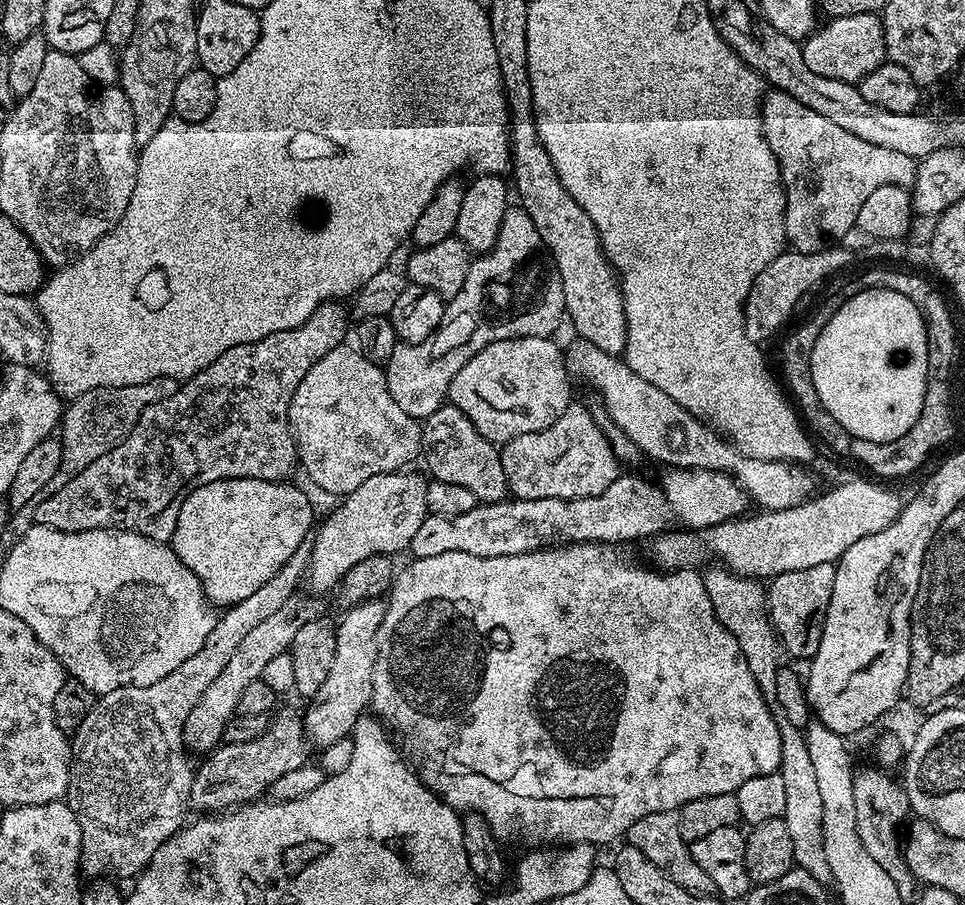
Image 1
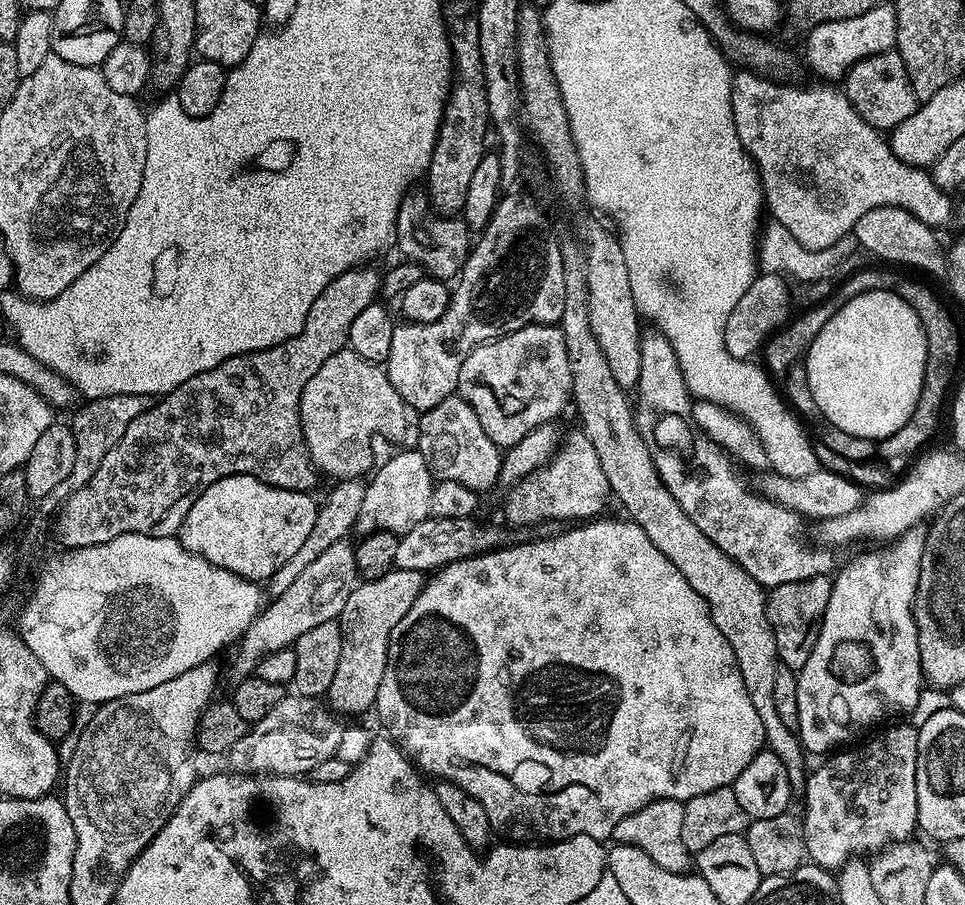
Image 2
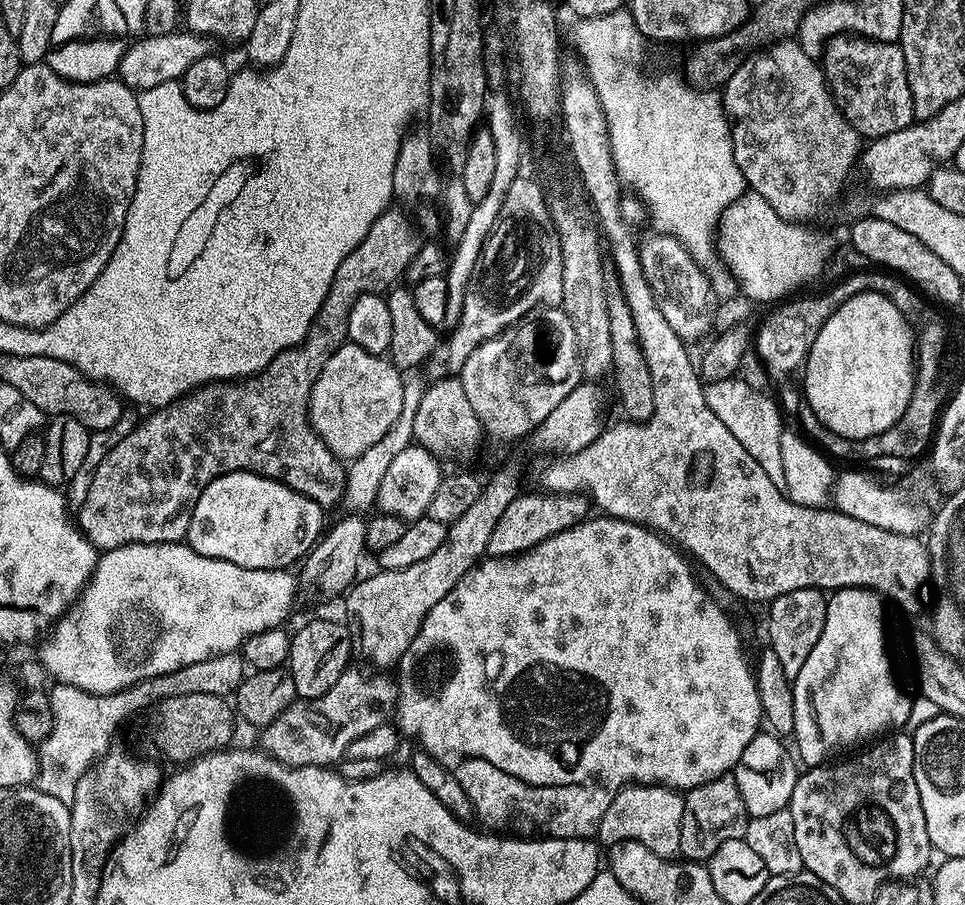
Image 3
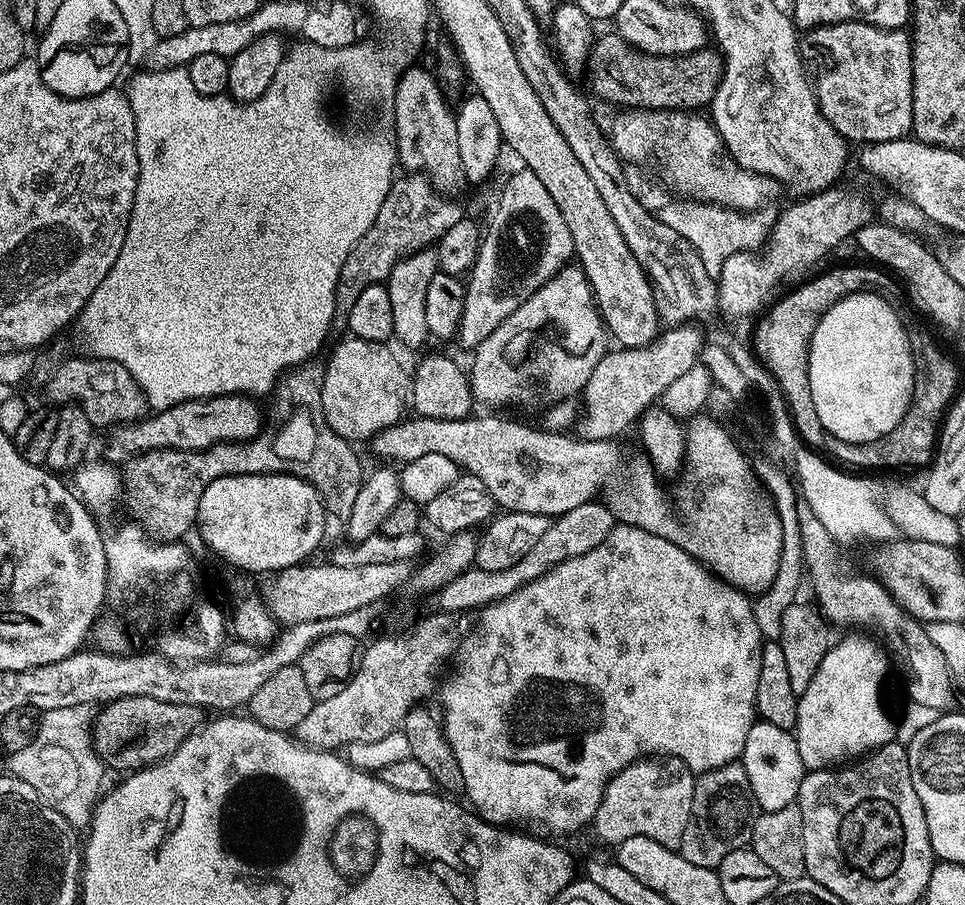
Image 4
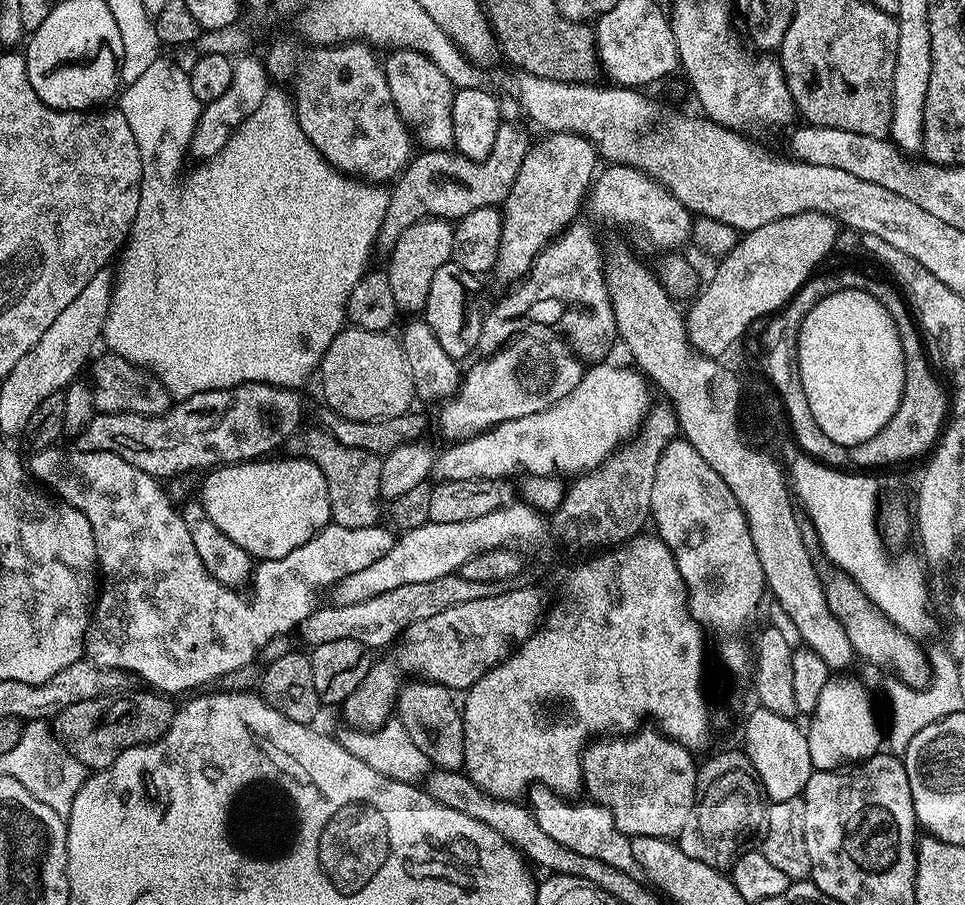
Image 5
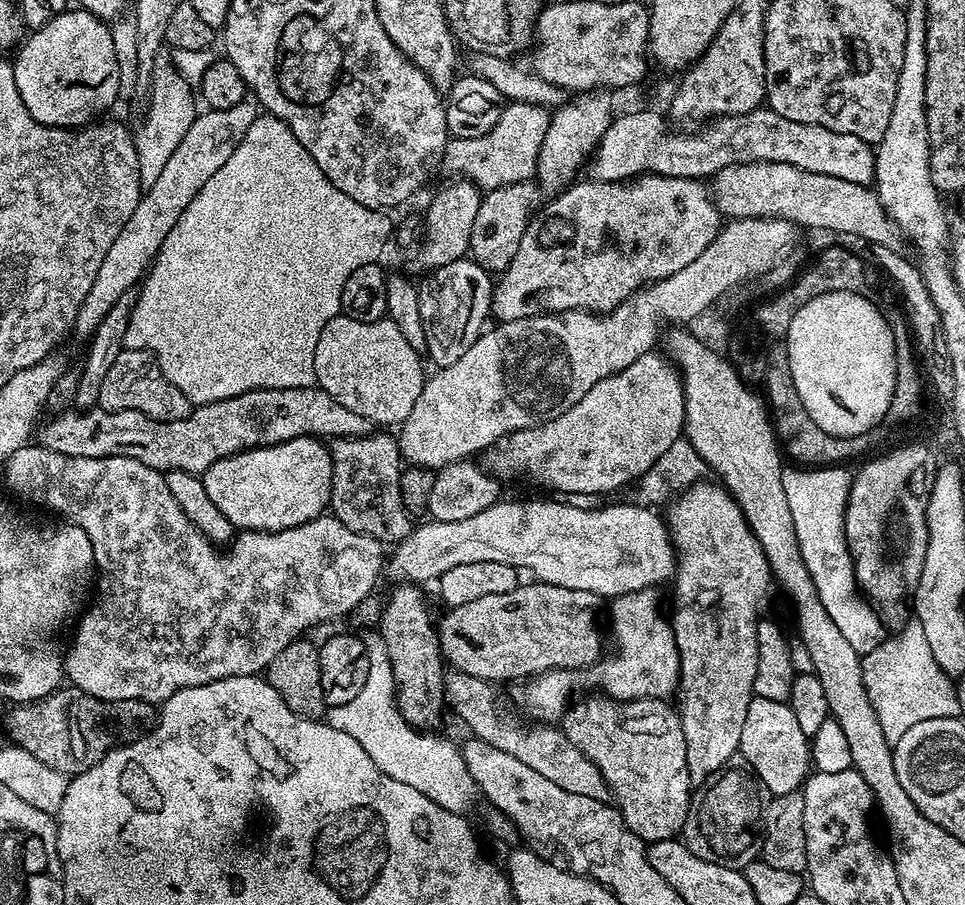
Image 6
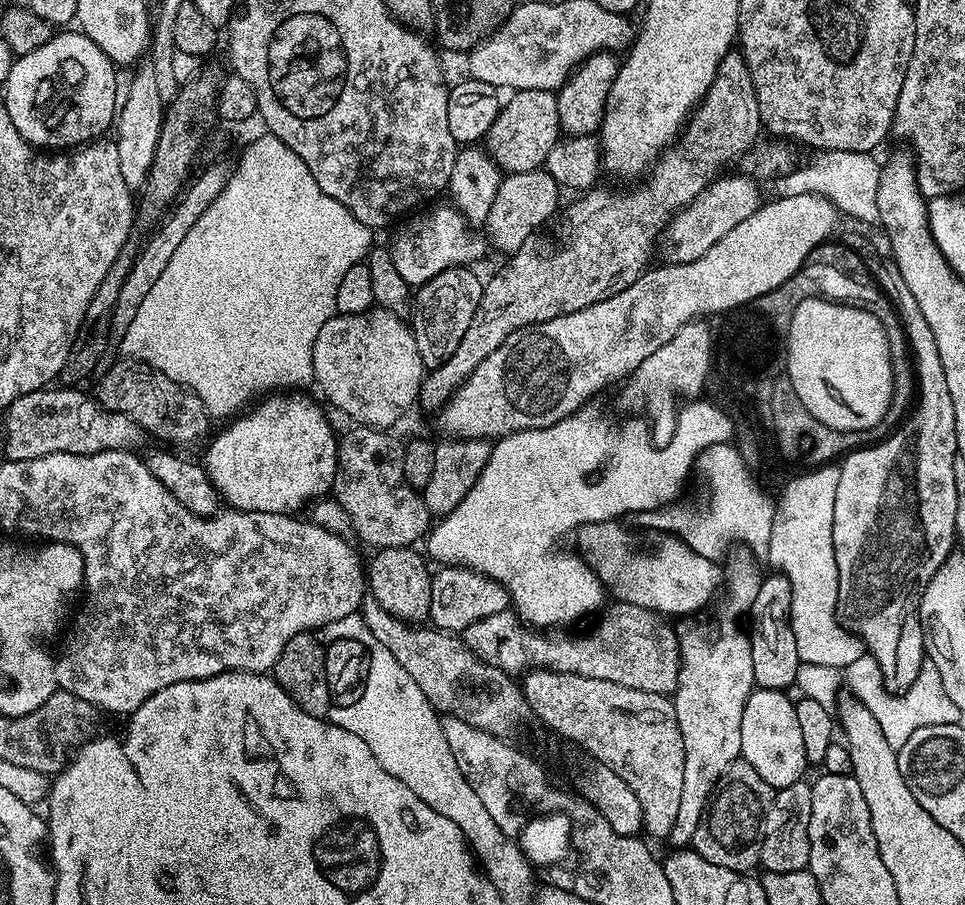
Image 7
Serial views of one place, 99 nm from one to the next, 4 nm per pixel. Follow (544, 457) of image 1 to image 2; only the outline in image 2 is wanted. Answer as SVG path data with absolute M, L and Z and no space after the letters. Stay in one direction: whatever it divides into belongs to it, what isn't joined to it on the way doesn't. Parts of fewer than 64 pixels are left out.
M579 430L565 435L551 460L544 467L534 470L526 478L507 489L508 501L504 504L504 516L512 524L524 528L527 524L540 524L543 520L572 520L568 522L584 522L601 515L600 512L610 501L610 489L606 482L606 474L602 470L602 462L598 462L598 453L590 446L590 438Z

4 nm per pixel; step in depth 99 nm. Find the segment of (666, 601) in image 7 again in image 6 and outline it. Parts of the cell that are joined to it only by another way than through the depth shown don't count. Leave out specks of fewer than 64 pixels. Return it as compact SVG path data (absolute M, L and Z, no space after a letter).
M552 498L556 500L507 500L501 499L499 502L491 504L486 510L482 510L482 514L474 514L474 518L466 518L466 522L438 522L429 519L428 524L417 523L412 529L412 533L405 538L401 544L395 545L391 549L390 555L386 560L387 575L393 576L396 582L424 582L420 580L439 581L442 574L446 574L446 570L450 570L454 566L466 566L470 562L506 562L506 566L523 570L529 568L533 572L535 579L542 584L553 584L554 586L566 586L570 590L586 590L590 594L601 598L615 598L622 594L630 594L631 592L641 592L647 588L656 588L673 579L676 570L676 549L672 546L672 537L668 535L668 525L662 519L659 511L653 510L651 507L644 507L635 502L628 504L608 504L605 508L579 508L579 503L568 502L572 504L563 504L563 499Z

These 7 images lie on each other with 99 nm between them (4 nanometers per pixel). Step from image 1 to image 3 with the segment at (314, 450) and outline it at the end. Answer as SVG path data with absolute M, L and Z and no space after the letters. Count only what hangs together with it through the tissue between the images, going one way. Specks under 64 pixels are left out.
M343 344L330 362L322 366L322 374L314 382L308 403L312 428L341 461L354 461L394 426L394 418L402 411L403 385L401 369L391 359L375 356L353 344Z

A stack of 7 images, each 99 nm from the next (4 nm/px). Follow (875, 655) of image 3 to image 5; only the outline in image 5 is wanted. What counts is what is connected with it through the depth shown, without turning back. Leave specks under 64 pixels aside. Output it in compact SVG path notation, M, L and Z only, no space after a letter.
M829 678L809 720L812 721L806 724L806 735L813 769L835 772L857 762L871 761L868 759L881 751L880 728L872 713L872 700L868 697L867 690L856 680Z

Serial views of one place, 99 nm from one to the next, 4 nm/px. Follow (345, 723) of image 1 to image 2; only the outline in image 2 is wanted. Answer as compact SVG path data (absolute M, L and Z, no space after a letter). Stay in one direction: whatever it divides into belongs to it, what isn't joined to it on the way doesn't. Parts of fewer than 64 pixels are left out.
M397 567L378 578L357 583L350 598L346 598L346 606L342 606L338 619L342 630L342 655L338 657L338 670L326 694L329 705L348 712L364 712L367 708L369 711L375 705L382 674L386 674L390 634L394 626L406 618L406 610L410 610L425 583L425 573Z

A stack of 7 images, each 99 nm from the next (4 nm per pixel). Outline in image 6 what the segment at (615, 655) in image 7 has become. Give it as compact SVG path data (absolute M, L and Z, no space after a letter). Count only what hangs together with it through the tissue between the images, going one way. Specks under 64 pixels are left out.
M517 583L516 588L510 590L510 594L486 594L474 602L466 602L457 608L448 608L441 620L439 617L440 655L444 657L449 669L489 682L523 682L555 668L587 670L601 659L606 648L605 633L604 636L600 633L601 597L586 590L570 590L566 586L531 583Z

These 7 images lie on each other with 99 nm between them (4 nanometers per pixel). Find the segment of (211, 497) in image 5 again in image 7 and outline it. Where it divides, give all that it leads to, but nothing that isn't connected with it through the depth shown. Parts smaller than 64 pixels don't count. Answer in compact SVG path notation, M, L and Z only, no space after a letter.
M300 390L269 395L259 401L261 404L257 408L249 407L231 422L225 423L228 425L216 437L211 437L212 445L202 457L202 463L220 492L221 501L229 509L237 512L296 514L304 503L307 505L315 502L332 492L332 483L336 477L338 432L332 429L323 410L310 397L304 395L308 394Z

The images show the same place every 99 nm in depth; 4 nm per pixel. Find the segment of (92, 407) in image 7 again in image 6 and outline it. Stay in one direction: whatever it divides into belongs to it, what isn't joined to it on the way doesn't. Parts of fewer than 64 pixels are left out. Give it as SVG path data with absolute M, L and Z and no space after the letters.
M319 386L259 388L234 398L224 398L222 402L197 404L189 416L174 422L158 422L138 410L107 412L98 406L87 410L61 412L48 419L52 420L45 419L38 428L38 443L46 450L54 450L58 454L66 454L74 458L106 458L107 456L134 458L134 462L142 462L142 466L150 466L156 472L165 474L174 470L203 474L210 466L214 466L214 462L222 458L230 458L250 448L265 448L282 442L290 442L294 438L303 436L358 438L371 436L374 432L374 425L370 418L362 418L362 414L354 414L354 410L346 410L346 406L334 402L334 398L330 398L330 394L326 394Z

